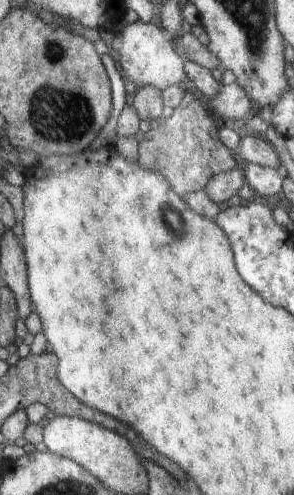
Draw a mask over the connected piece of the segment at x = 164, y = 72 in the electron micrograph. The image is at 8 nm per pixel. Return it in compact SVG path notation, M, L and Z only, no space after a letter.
M138 20L136 23L127 25L119 37L120 41L114 51L118 67L123 76L138 88L155 85L157 89L163 91L171 85L181 87L181 83L189 83L189 87L191 87L193 81L183 71L183 61L179 59L179 55L171 47L171 43L163 37L161 29L154 23L141 23Z

